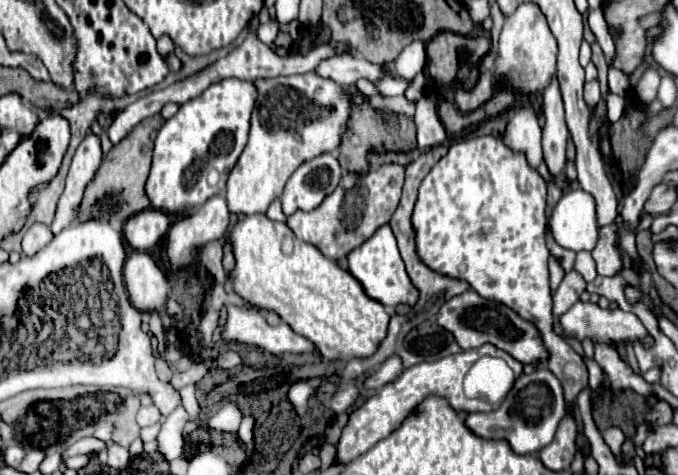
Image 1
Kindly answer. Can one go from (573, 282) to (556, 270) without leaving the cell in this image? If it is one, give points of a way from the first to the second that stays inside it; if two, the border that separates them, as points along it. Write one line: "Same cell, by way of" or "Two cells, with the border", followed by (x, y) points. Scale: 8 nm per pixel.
Two cells, with the border (552, 292), (557, 290), (557, 287), (560, 285), (560, 282), (562, 281), (562, 278), (564, 278), (565, 272)

